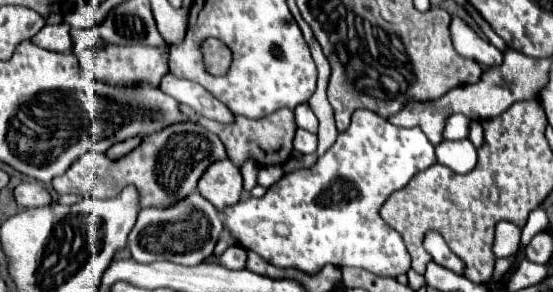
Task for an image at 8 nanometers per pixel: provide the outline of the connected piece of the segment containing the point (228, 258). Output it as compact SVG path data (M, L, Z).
M238 245L228 247L222 255L210 255L206 263L220 263L226 269L244 269L246 263L246 251Z

